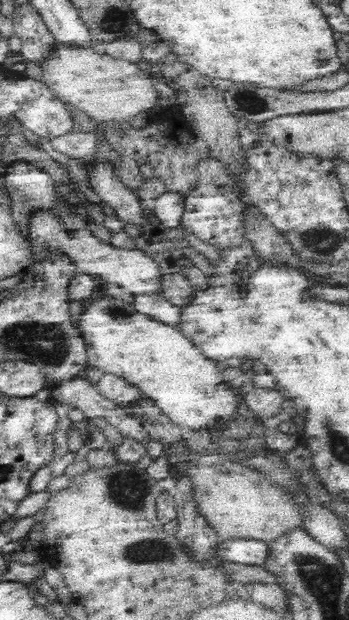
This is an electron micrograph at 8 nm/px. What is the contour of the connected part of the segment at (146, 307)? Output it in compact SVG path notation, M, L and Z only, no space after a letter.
M130 295L133 297L134 308L142 314L178 327L180 321L180 307L173 305L161 295Z

